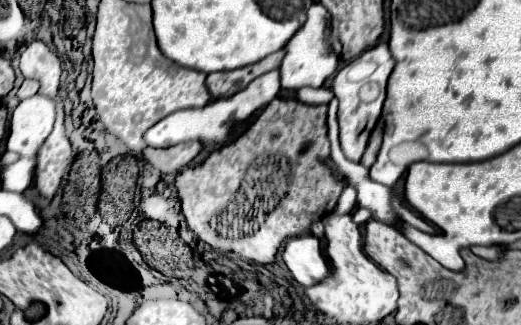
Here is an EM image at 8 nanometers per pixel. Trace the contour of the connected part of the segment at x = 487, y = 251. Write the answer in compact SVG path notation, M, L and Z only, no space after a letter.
M471 246L469 248L473 254L477 254L477 256L481 256L481 258L485 258L485 260L495 260L499 254L501 254L501 248L499 246Z

